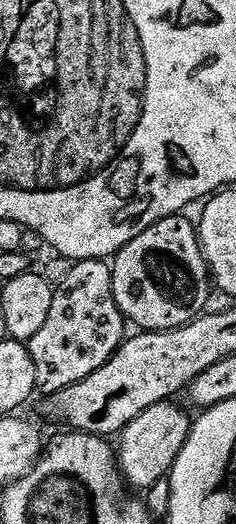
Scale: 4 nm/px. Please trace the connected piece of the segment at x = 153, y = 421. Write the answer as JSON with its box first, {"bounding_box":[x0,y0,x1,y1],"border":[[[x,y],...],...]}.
{"bounding_box":[115,400,193,491],"border":[[[172,400],[159,403],[155,407],[147,407],[139,419],[119,434],[119,442],[115,452],[117,463],[121,466],[121,476],[125,478],[130,486],[133,485],[137,491],[149,489],[159,479],[168,477],[173,472],[173,464],[179,459],[179,451],[187,443],[190,431],[193,430],[193,421],[179,406],[173,405]]]}

